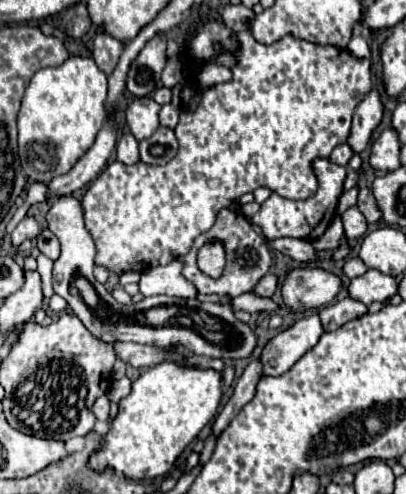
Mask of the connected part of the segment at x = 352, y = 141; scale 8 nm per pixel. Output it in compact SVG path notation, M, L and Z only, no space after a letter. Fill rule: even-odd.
M370 90L370 94L354 110L352 128L350 128L350 134L346 140L354 154L360 154L368 146L372 130L380 124L380 120L382 120L380 94L376 90Z

